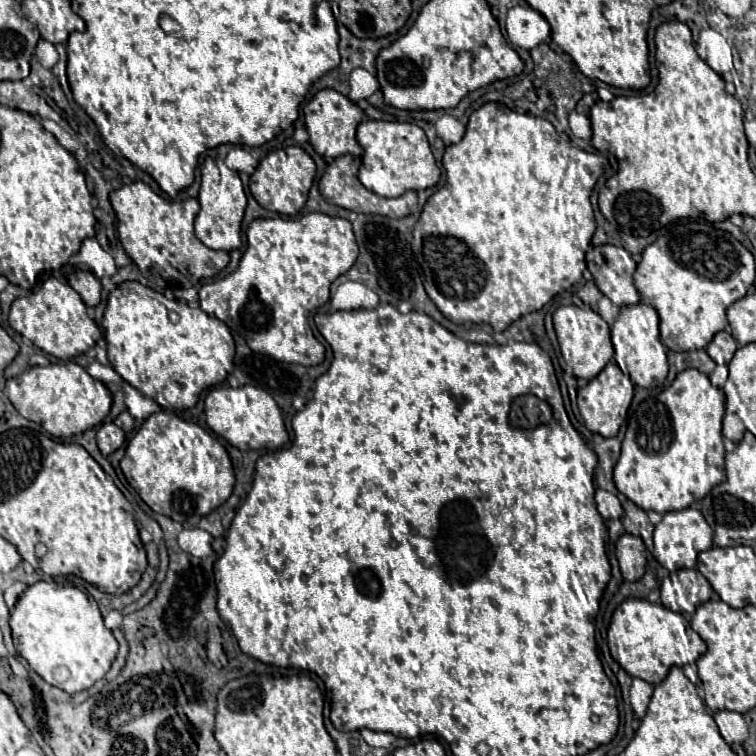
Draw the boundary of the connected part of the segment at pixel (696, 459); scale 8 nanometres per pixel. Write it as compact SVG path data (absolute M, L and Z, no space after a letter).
M686 368L676 380L664 388L656 398L648 398L638 404L636 412L628 418L626 438L622 442L620 462L614 466L614 484L642 510L672 512L688 508L694 500L702 500L714 486L726 480L724 472L724 444L722 444L722 416L724 416L724 392L710 384L704 372Z

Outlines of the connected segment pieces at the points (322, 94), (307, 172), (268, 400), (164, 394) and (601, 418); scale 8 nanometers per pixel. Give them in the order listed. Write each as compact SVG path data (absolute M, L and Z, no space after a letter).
M320 90L306 106L304 106L304 120L306 132L310 134L312 148L324 158L338 158L344 154L360 156L364 150L356 142L356 126L360 124L364 112L344 94L334 90Z
M288 146L276 152L266 154L256 172L250 176L250 192L256 198L256 202L260 206L264 206L266 210L278 212L278 214L286 214L286 216L294 216L302 210L306 198L308 198L308 190L314 182L316 176L316 166L312 162L312 158L300 148L300 146Z
M216 386L204 398L204 414L208 428L230 442L238 450L258 450L258 448L280 448L288 442L288 432L284 428L282 412L274 398L256 386Z
M122 282L110 292L100 324L108 342L108 360L112 368L128 384L152 398L160 408L192 408L204 390L222 384L232 372L234 340L222 320L208 316L200 308L190 308L186 302L168 300L160 292L154 292L140 282Z
M616 362L606 364L606 368L596 378L592 378L584 388L578 390L578 410L584 420L584 426L590 432L602 434L604 438L616 436L618 428L626 421L632 394L634 394L632 380L618 368Z

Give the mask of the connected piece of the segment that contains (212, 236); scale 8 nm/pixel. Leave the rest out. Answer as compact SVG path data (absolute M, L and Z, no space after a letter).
M206 158L202 164L202 184L200 184L200 212L194 220L194 232L196 238L212 248L212 250L236 250L240 248L240 224L242 224L242 216L244 216L244 208L246 208L246 194L244 194L244 186L242 180L238 176L238 172L230 170L224 160L220 158Z

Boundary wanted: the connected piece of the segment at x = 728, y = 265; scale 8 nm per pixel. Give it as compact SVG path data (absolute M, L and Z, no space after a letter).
M678 222L664 236L644 248L642 260L634 272L634 286L644 304L656 308L660 316L660 340L666 348L684 352L706 348L716 332L728 326L726 308L744 298L754 284L754 256L728 232L714 228L710 222Z

